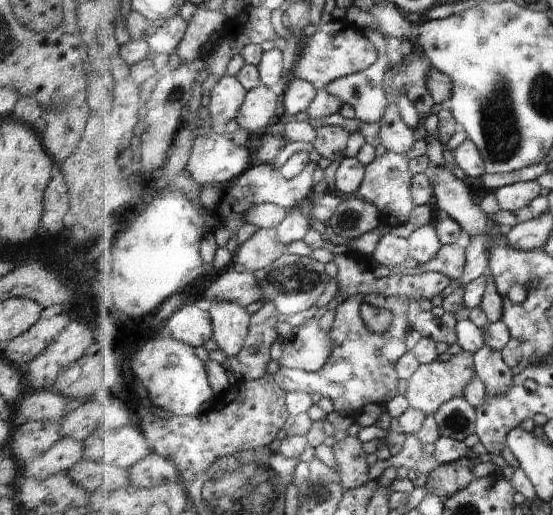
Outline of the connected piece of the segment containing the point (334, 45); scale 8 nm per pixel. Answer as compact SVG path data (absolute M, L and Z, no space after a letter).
M328 18L318 26L316 34L310 37L302 58L298 63L294 76L314 83L318 91L316 100L308 110L311 118L324 118L340 112L345 103L340 97L328 90L328 85L336 79L368 70L378 62L380 52L365 34L364 29L357 27L348 20Z

